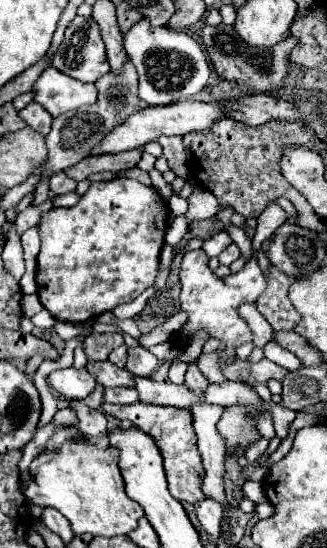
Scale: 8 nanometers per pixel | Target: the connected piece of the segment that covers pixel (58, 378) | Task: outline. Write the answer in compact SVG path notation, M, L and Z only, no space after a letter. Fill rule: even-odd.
M65 368L65 370L55 370L49 374L49 384L53 390L57 390L63 398L69 400L81 400L89 396L95 390L95 376L87 372L87 368Z

